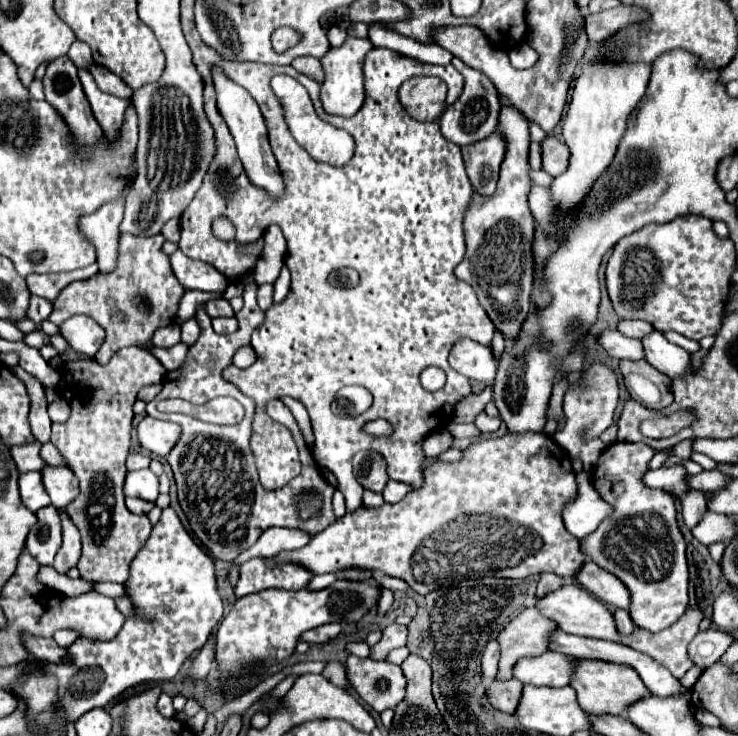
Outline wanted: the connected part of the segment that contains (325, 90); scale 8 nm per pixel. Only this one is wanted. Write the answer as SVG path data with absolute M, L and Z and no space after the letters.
M347 36L347 40L341 46L331 46L329 52L321 58L321 66L325 72L325 80L321 86L321 104L323 110L327 114L335 114L335 116L343 116L343 118L351 118L353 114L357 114L357 110L363 104L363 72L361 72L361 64L365 54L373 48L373 44L367 38L355 38L355 36Z

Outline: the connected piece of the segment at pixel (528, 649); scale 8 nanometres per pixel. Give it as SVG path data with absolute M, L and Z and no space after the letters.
M533 606L523 610L497 638L499 642L499 680L511 678L513 664L523 656L539 656L547 652L549 630L553 630L557 624L553 624L549 618L537 614Z

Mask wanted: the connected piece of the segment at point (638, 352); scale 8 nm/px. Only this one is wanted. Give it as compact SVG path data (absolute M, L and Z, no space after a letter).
M603 330L597 336L599 344L607 350L609 356L617 360L641 360L643 358L643 348L641 342L635 338L625 338L619 330Z

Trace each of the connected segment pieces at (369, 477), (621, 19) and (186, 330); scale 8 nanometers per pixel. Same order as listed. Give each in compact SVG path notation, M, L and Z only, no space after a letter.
M357 452L353 458L353 474L363 488L381 492L389 480L385 460L377 452Z
M617 6L597 14L585 14L585 32L589 34L589 44L597 44L607 36L615 34L619 28L627 26L629 22L641 20L645 16L647 16L645 10L637 10L629 6Z
M195 318L187 320L187 322L181 326L181 332L183 332L183 342L185 342L187 346L191 346L191 344L197 340L197 336L199 336L199 326L197 326Z

